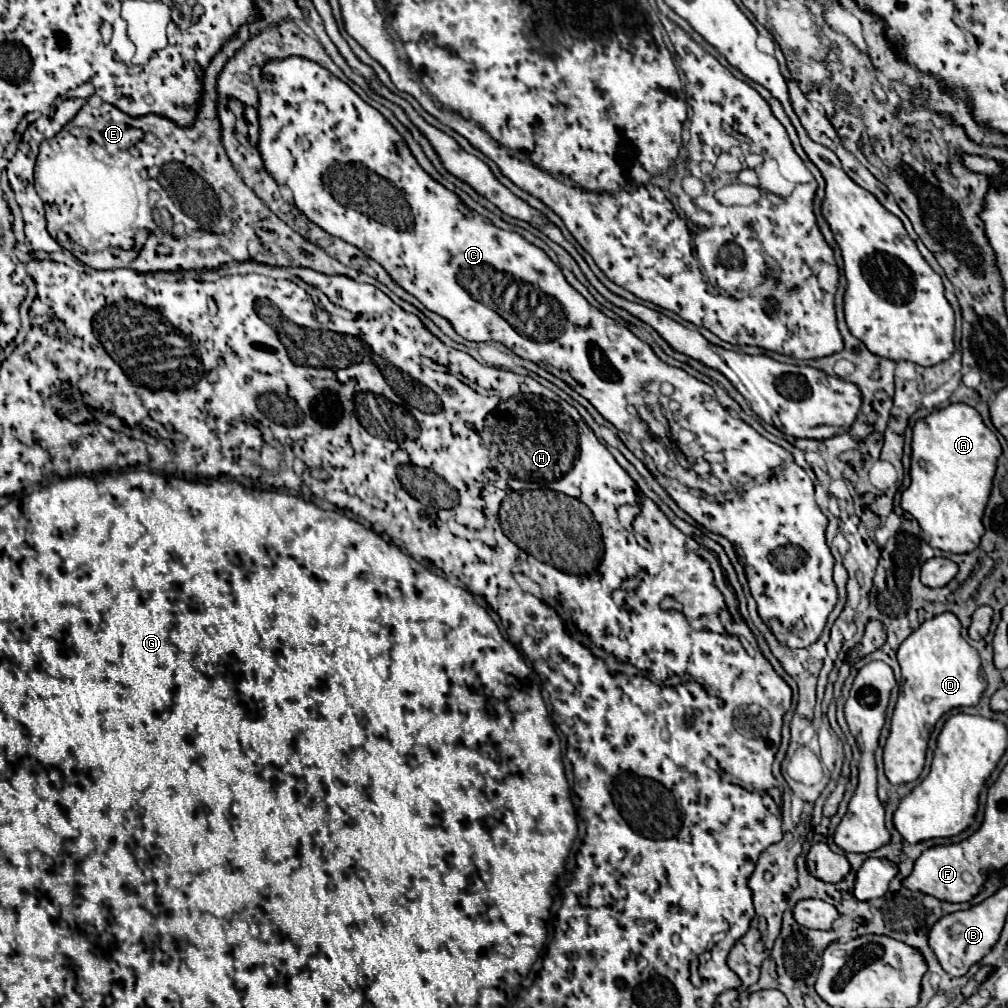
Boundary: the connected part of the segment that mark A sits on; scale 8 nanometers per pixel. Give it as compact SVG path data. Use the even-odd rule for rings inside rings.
M948 405L914 425L912 483L902 493L902 509L918 521L924 541L930 547L950 553L970 553L980 545L984 533L982 515L1000 455L1002 447L996 435L970 405Z

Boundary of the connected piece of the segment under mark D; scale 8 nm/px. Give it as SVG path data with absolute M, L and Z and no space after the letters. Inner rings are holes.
M952 613L924 621L898 649L902 669L900 695L892 715L890 735L884 747L884 771L892 785L920 777L926 763L926 749L936 721L956 707L978 705L986 681L982 677L980 655L960 635L960 621Z

